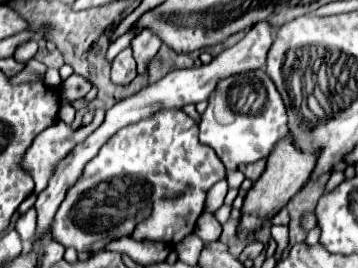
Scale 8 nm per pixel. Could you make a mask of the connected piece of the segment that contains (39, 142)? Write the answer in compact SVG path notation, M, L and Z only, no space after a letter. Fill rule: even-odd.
M58 120L34 140L34 144L28 148L22 159L22 168L32 172L36 184L34 194L40 194L48 186L48 180L56 164L66 156L66 150L72 150L94 130L96 130L94 122L78 130L72 130L68 124Z

